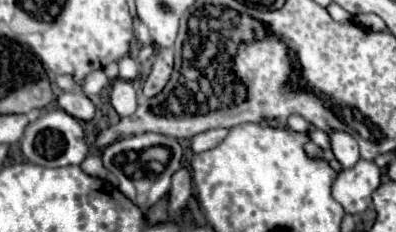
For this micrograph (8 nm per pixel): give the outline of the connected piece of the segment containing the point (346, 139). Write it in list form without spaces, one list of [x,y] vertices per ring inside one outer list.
[[[333,131],[333,133],[331,133],[331,145],[333,145],[333,153],[335,153],[337,161],[339,161],[345,169],[355,167],[355,163],[361,159],[357,141],[355,141],[351,135],[345,135],[343,131]]]

